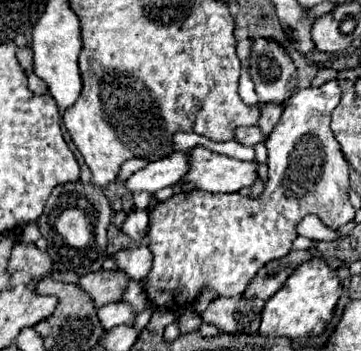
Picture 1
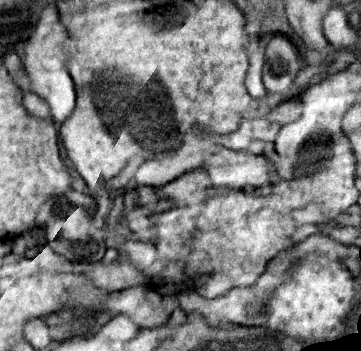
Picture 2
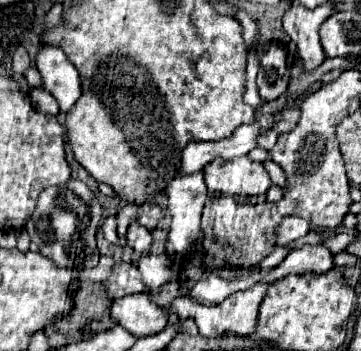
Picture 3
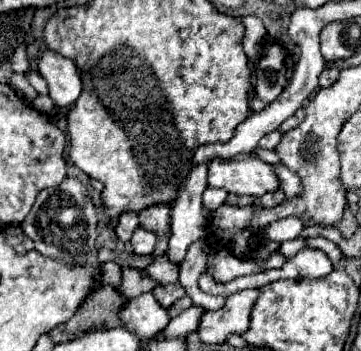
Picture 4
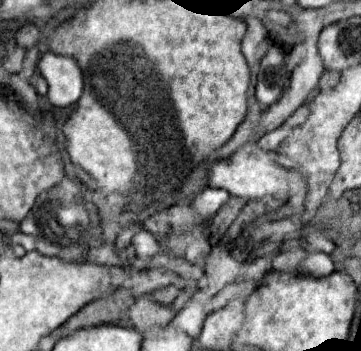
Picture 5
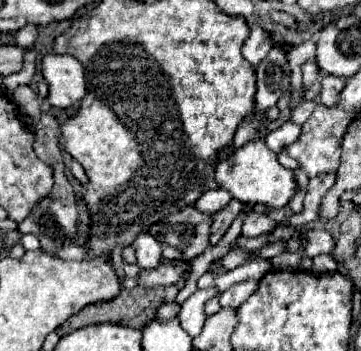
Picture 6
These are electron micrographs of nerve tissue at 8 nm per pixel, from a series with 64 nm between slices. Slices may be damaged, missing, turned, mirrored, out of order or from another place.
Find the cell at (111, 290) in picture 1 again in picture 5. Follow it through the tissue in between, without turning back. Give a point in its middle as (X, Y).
(146, 282)

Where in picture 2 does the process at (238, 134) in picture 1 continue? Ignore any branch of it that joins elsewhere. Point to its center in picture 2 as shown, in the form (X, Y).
(263, 130)

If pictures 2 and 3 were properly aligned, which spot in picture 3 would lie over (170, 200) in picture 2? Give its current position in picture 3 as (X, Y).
(165, 208)

